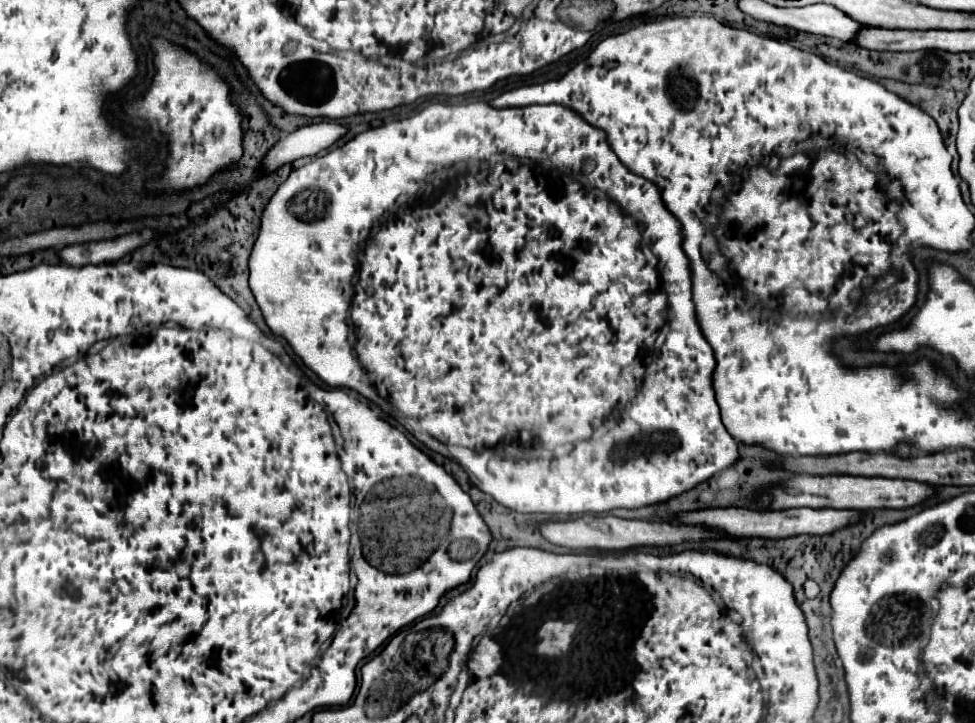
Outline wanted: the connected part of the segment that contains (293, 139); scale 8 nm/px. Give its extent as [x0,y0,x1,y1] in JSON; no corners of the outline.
[267,123,347,171]

